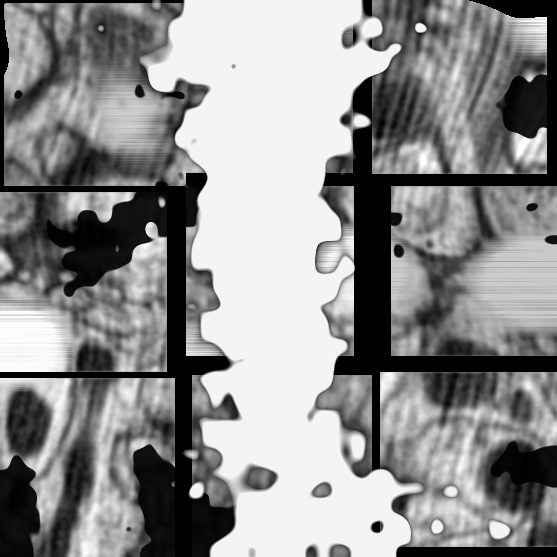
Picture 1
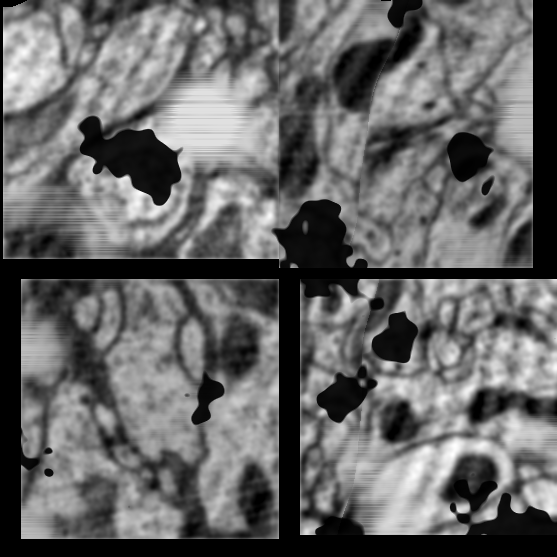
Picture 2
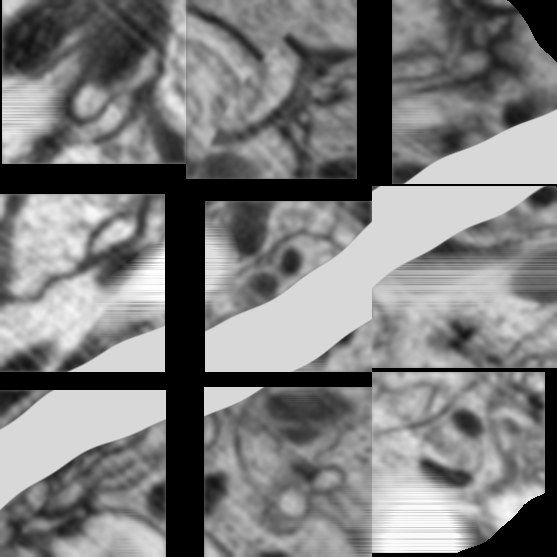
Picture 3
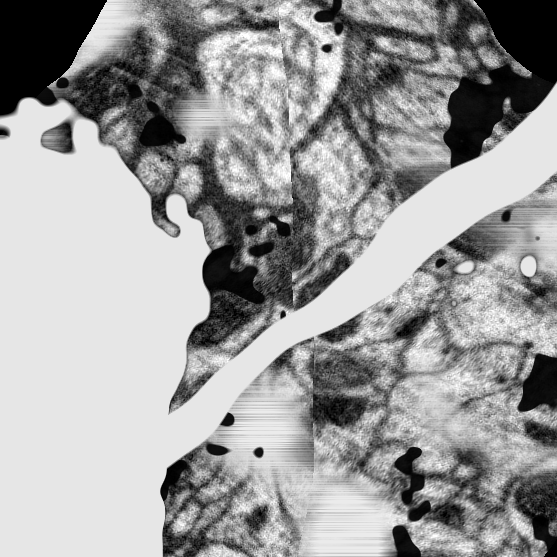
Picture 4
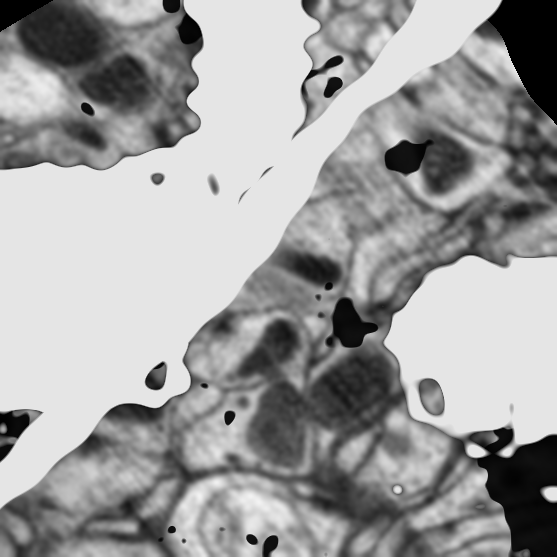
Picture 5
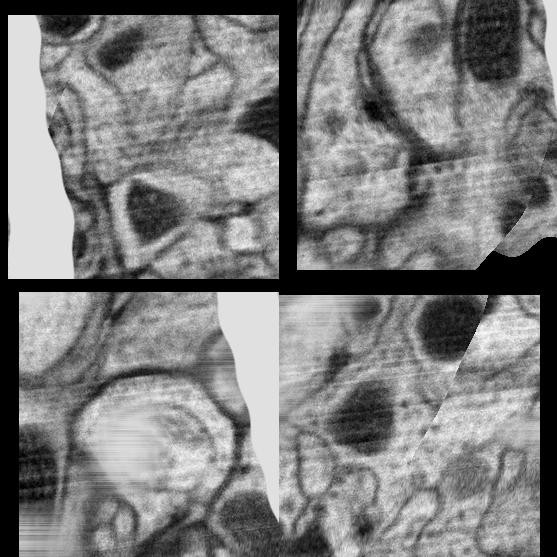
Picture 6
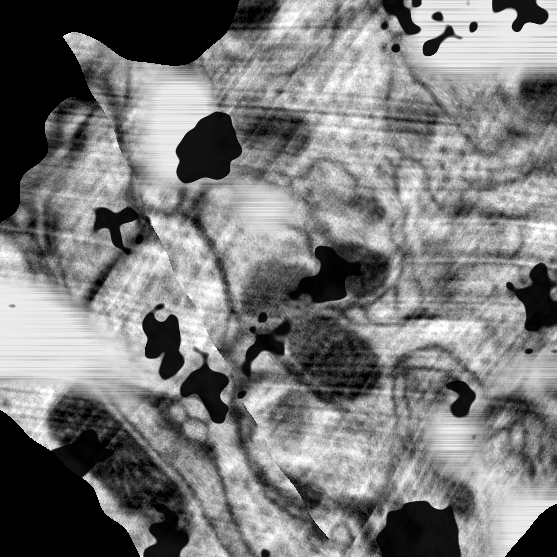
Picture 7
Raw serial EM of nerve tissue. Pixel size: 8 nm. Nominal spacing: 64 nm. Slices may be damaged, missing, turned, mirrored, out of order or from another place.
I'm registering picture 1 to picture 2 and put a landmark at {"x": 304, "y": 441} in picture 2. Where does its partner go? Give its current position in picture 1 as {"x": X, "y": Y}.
{"x": 130, "y": 285}

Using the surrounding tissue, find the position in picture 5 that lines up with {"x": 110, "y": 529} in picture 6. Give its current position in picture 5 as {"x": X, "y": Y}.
{"x": 369, "y": 554}

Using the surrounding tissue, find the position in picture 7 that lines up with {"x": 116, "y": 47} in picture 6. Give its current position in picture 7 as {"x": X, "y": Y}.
{"x": 442, "y": 285}

